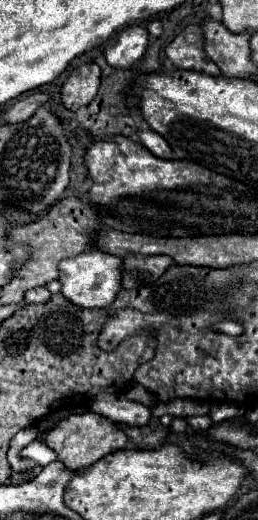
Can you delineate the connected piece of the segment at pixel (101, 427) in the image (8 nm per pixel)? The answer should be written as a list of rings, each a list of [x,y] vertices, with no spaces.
[[[86,412],[86,414],[70,414],[68,418],[64,418],[64,422],[58,422],[46,434],[44,444],[58,454],[58,460],[68,470],[78,472],[78,470],[84,470],[90,464],[98,462],[106,454],[122,450],[126,446],[126,434],[120,428],[116,428],[116,424],[112,420],[108,420],[100,414],[94,414],[94,412]]]

